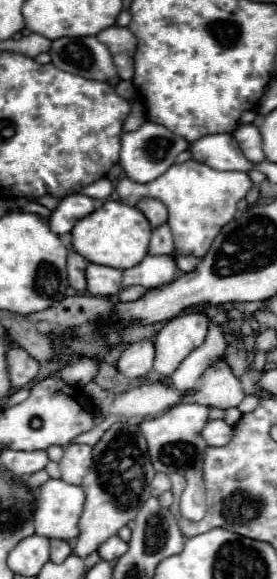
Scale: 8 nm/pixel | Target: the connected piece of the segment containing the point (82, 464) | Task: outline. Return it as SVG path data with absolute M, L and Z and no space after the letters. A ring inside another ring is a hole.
M71 443L69 447L65 447L65 455L59 463L61 479L65 483L81 485L85 473L89 471L89 465L93 463L91 451L93 449L89 445L77 445L77 443Z

